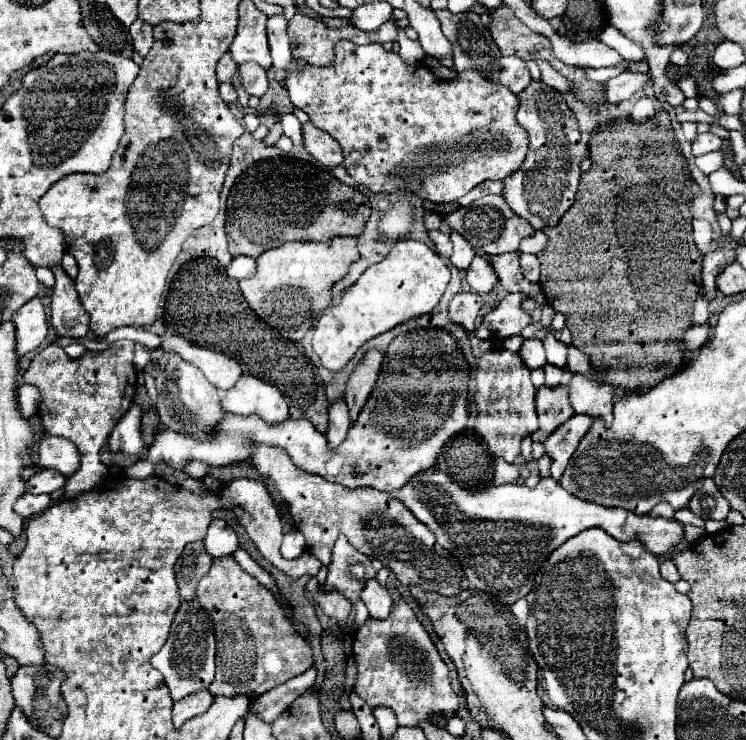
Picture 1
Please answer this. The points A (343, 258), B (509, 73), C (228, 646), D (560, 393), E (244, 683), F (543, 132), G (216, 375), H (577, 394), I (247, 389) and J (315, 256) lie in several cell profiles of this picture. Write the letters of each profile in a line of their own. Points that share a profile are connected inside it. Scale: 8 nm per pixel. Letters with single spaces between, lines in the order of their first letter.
A J
B
C E
D
F
G
H
I

